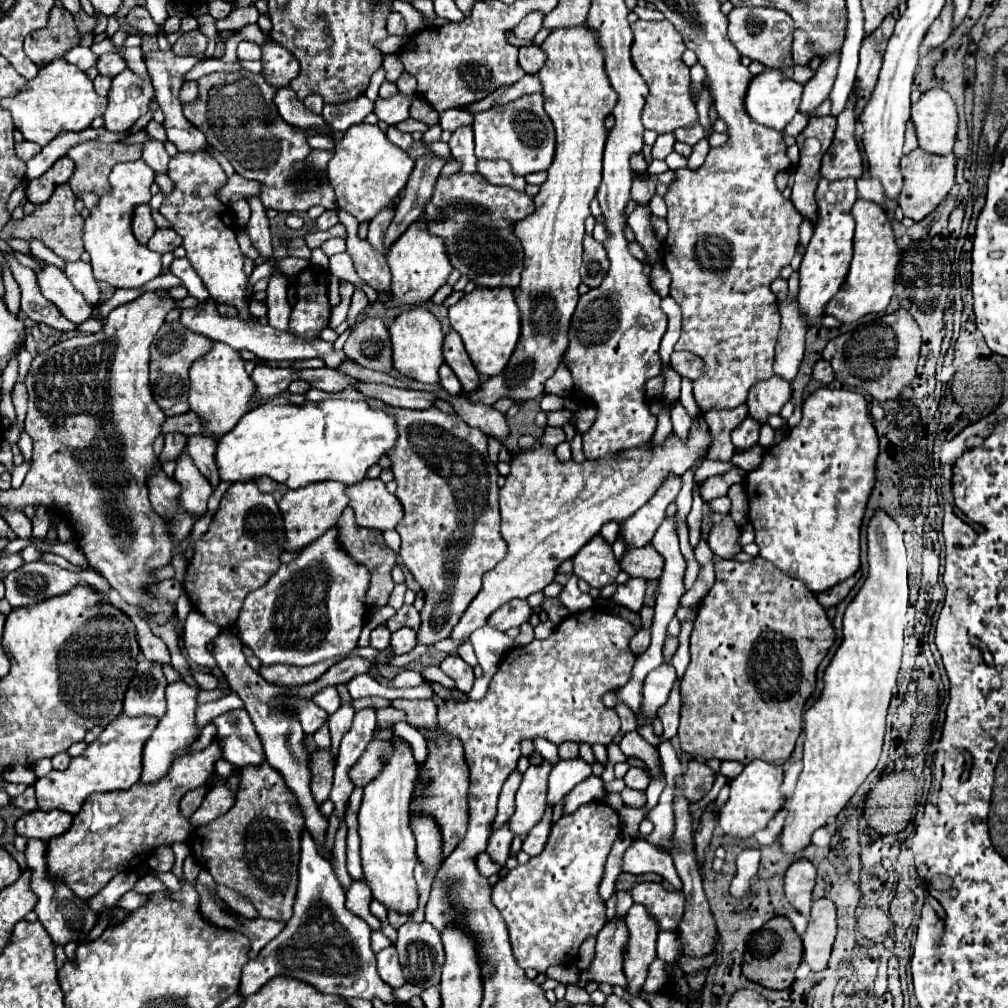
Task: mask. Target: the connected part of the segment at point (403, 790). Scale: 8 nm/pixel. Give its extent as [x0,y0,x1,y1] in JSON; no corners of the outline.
[359,744,417,916]

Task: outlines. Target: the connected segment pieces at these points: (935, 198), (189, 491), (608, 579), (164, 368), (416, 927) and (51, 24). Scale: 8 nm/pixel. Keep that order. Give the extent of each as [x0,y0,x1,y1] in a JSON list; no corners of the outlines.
[[899,148,955,220],[175,452,213,518],[571,534,621,588],[151,322,211,410],[395,920,445,988],[25,6,79,66]]

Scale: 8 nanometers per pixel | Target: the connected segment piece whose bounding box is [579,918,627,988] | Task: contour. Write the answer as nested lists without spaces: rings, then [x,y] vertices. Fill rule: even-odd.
[[[613,918],[597,934],[597,954],[593,964],[587,970],[581,970],[579,986],[585,986],[587,980],[617,984],[625,988],[623,976],[623,948],[627,946],[627,926],[625,920]]]

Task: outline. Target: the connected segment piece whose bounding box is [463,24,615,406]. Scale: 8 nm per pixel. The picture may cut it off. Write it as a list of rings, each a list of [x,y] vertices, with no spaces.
[[[571,26],[571,28],[553,28],[547,40],[541,44],[541,50],[545,52],[547,60],[545,66],[539,70],[539,78],[543,84],[543,98],[545,98],[545,112],[549,114],[555,132],[557,132],[557,150],[551,168],[547,170],[547,180],[539,186],[539,194],[535,200],[533,214],[525,216],[515,224],[515,236],[523,244],[525,252],[525,268],[521,274],[521,292],[517,296],[517,306],[521,312],[521,336],[519,344],[507,364],[507,368],[499,376],[491,376],[485,380],[475,392],[463,392],[469,402],[483,402],[493,406],[499,398],[511,398],[525,402],[529,398],[535,398],[543,392],[545,380],[555,372],[555,368],[561,362],[561,356],[567,348],[567,330],[571,316],[577,306],[577,286],[581,284],[579,278],[579,266],[581,266],[581,252],[583,252],[583,236],[585,228],[583,222],[587,216],[591,216],[589,204],[597,194],[597,186],[601,182],[601,160],[603,160],[603,146],[607,138],[607,130],[603,126],[603,120],[611,114],[615,106],[615,90],[611,88],[605,68],[603,68],[603,52],[599,52],[599,40],[595,40],[595,32],[583,26]]]

